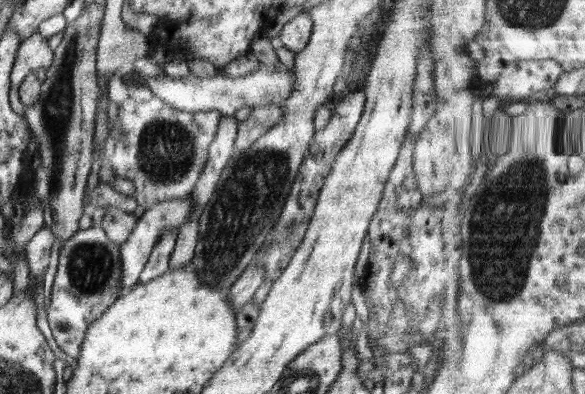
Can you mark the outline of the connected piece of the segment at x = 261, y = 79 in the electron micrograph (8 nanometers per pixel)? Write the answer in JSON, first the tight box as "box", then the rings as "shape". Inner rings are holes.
{"box":[146,66,294,115],"shape":[[[283,66],[277,71],[270,71],[268,67],[259,67],[248,75],[235,77],[216,75],[210,78],[189,75],[187,78],[173,78],[167,75],[159,77],[146,77],[146,87],[150,88],[153,95],[162,99],[167,105],[187,113],[202,113],[208,110],[220,110],[225,115],[232,115],[240,108],[280,105],[288,99],[292,86],[294,86],[294,67],[289,70]]]}

